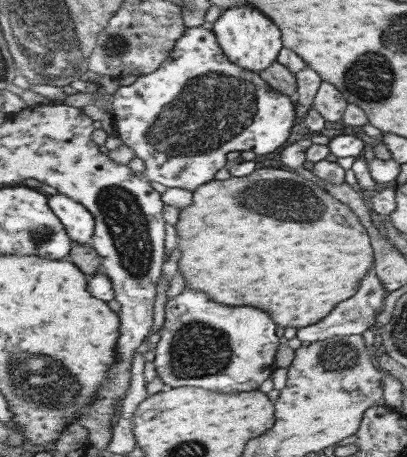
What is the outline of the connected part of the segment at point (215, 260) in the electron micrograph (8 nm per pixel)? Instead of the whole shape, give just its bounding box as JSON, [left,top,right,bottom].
[176,166,375,327]

